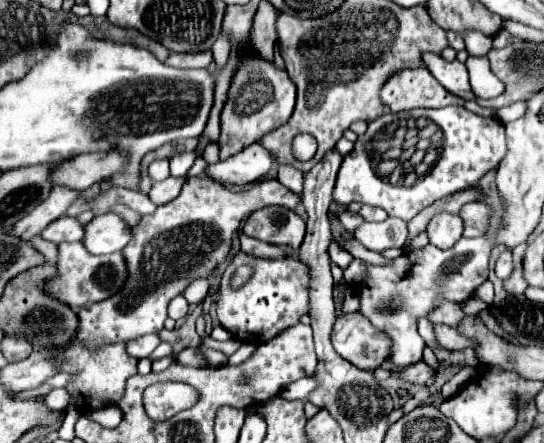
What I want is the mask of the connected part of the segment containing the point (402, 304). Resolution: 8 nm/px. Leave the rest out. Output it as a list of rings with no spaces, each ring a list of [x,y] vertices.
[[[461,237],[451,249],[443,251],[435,245],[413,249],[391,259],[387,265],[367,263],[367,279],[357,285],[359,313],[363,313],[373,327],[383,331],[391,339],[391,355],[387,357],[395,365],[413,365],[423,359],[423,339],[417,333],[417,319],[427,317],[439,303],[465,303],[471,293],[489,277],[489,253],[493,243],[485,237],[465,239]]]

